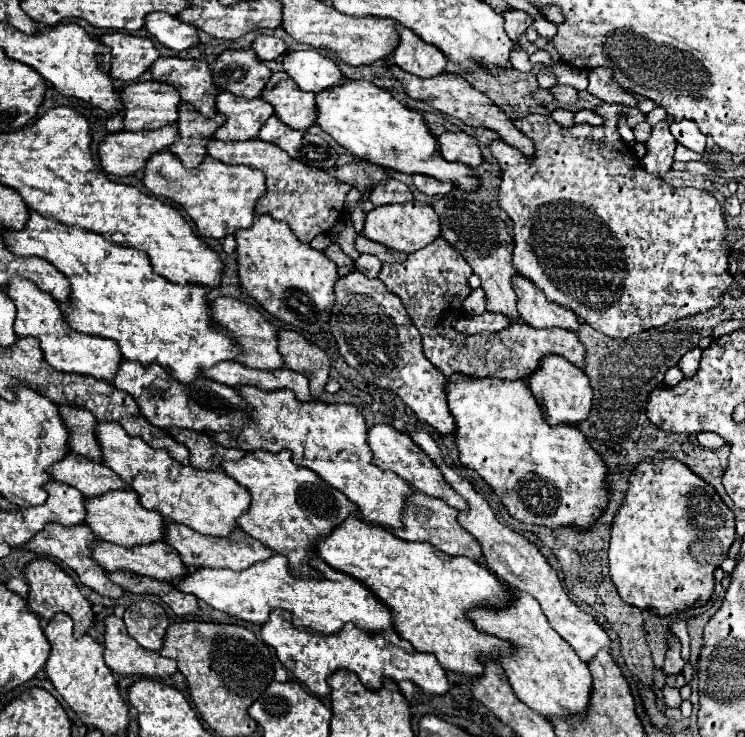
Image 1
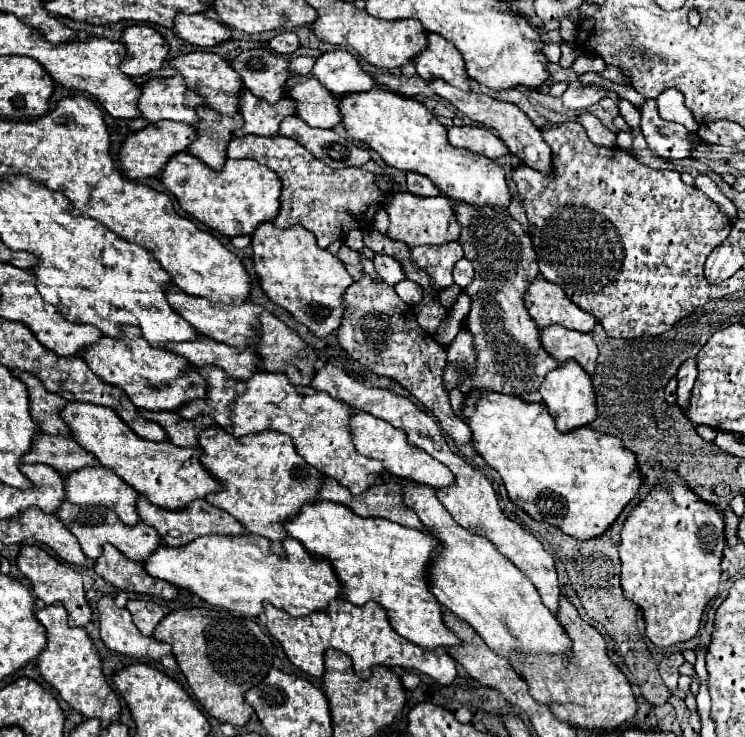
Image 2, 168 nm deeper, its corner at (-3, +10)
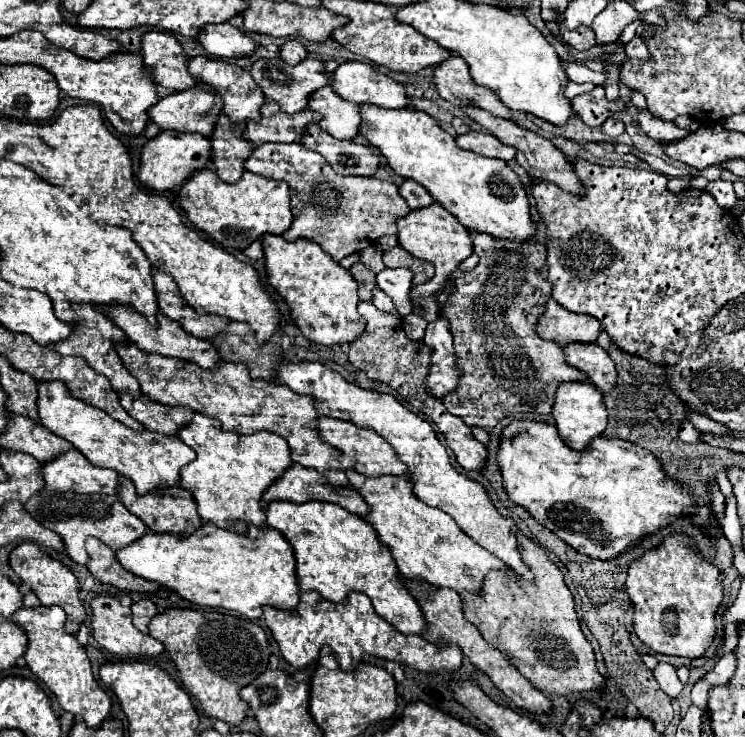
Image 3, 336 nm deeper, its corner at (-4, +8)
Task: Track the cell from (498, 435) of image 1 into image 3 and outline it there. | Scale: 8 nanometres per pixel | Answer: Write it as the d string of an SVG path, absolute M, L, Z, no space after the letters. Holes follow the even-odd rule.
M519 420L519 422L511 422L501 432L497 464L503 474L503 490L507 492L509 500L523 506L539 524L543 524L547 530L551 530L561 540L565 540L571 548L591 558L601 558L601 560L613 558L625 552L637 540L641 540L643 534L649 534L661 526L667 526L675 516L691 514L699 524L707 522L711 516L709 508L697 508L687 488L671 480L661 470L659 460L651 452L643 450L637 444L617 440L617 438L597 436L583 452L579 452L569 448L559 438L553 424Z

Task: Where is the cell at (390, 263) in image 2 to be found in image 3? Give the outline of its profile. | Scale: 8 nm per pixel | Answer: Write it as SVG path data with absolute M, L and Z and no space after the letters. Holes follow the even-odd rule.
M385 268L377 274L377 286L393 300L393 304L395 304L395 308L401 316L407 316L407 314L413 312L413 304L411 304L411 298L409 298L409 276L413 278L409 268Z

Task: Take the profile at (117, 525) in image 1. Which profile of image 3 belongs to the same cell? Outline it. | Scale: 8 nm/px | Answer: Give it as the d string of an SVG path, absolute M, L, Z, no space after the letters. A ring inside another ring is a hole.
M71 450L43 464L47 492L77 492L77 494L109 494L119 498L119 476L109 468L89 464L81 452Z

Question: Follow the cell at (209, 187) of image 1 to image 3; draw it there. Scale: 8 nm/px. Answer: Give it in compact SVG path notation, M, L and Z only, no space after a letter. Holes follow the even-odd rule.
M201 168L201 172L193 172L193 176L189 180L185 180L185 184L181 186L179 204L185 210L191 224L195 224L195 228L209 234L223 248L235 248L235 250L247 248L253 240L261 238L265 232L267 234L283 234L291 226L291 220L293 220L293 214L289 208L289 186L285 182L279 182L279 180L257 176L249 170L243 172L239 182L225 184L213 170Z

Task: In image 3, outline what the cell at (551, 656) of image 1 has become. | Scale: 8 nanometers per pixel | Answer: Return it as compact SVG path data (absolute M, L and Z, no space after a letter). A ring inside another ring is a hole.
M349 470L347 478L349 484L359 490L365 502L369 504L371 510L365 520L373 524L381 542L391 548L397 568L405 578L427 582L435 588L447 586L453 590L469 590L481 594L483 580L491 570L513 572L509 566L503 564L503 560L481 548L461 528L457 528L451 516L417 500L417 496L413 496L413 484L407 476L371 478Z

